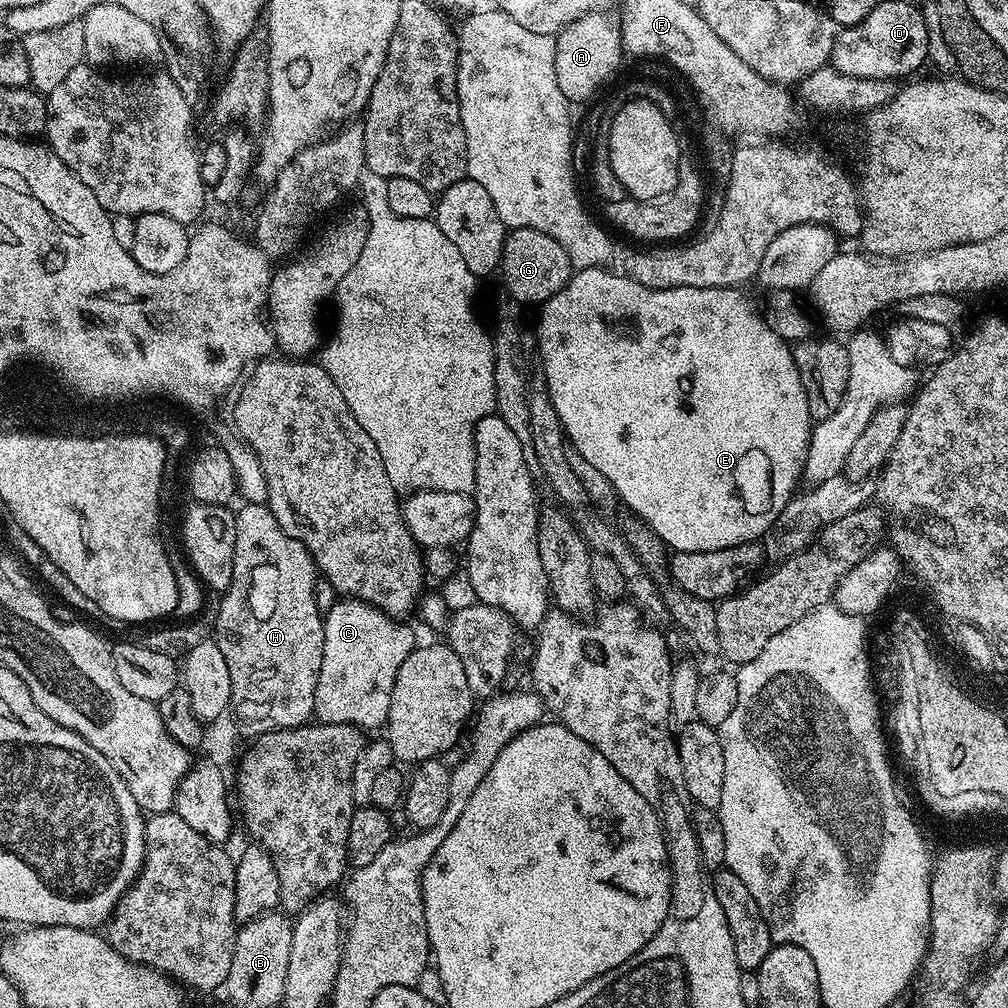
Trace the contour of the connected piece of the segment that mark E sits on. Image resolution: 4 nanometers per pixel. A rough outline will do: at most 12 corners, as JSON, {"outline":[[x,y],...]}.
{"outline":[[573,271],[566,440],[669,549],[761,539],[814,427],[736,288]]}

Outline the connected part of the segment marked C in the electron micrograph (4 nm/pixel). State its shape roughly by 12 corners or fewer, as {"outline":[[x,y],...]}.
{"outline":[[340,598],[314,716],[383,729],[418,647],[408,622]]}

